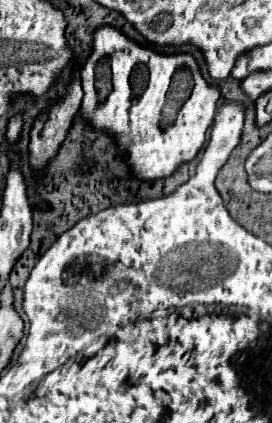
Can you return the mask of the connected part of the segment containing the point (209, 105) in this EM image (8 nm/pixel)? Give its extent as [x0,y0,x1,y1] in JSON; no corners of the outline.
[80,24,220,178]

